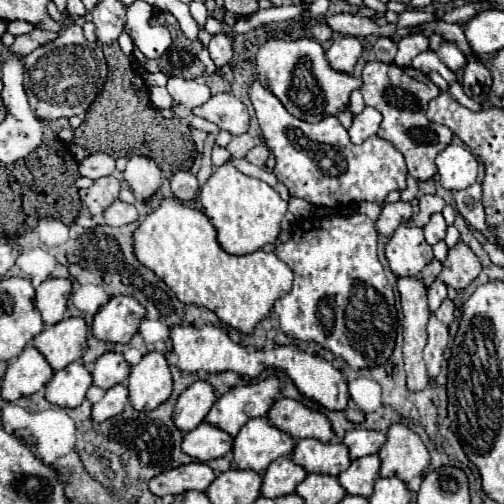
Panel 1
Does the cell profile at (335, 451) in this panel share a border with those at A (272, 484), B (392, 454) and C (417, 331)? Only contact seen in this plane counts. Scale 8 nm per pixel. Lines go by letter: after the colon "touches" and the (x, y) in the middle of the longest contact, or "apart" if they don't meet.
A: touches (299, 465)
B: apart
C: apart

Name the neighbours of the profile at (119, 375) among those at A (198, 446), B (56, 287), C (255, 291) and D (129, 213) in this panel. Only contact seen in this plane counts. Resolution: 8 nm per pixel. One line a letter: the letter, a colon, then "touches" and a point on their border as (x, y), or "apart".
A: apart
B: apart
C: apart
D: apart

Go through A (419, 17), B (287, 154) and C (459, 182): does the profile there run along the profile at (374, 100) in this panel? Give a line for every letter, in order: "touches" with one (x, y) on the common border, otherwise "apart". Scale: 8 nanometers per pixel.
A: apart
B: touches (396, 149)
C: touches (438, 154)

